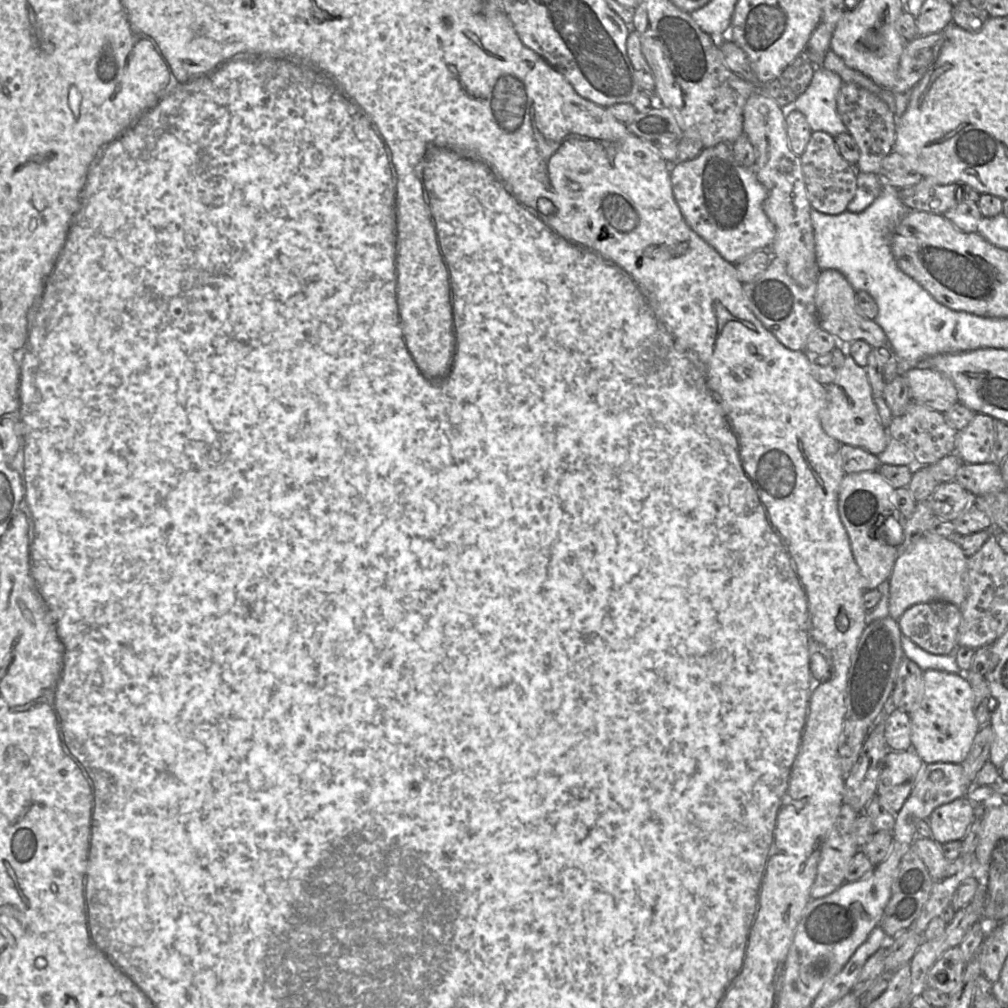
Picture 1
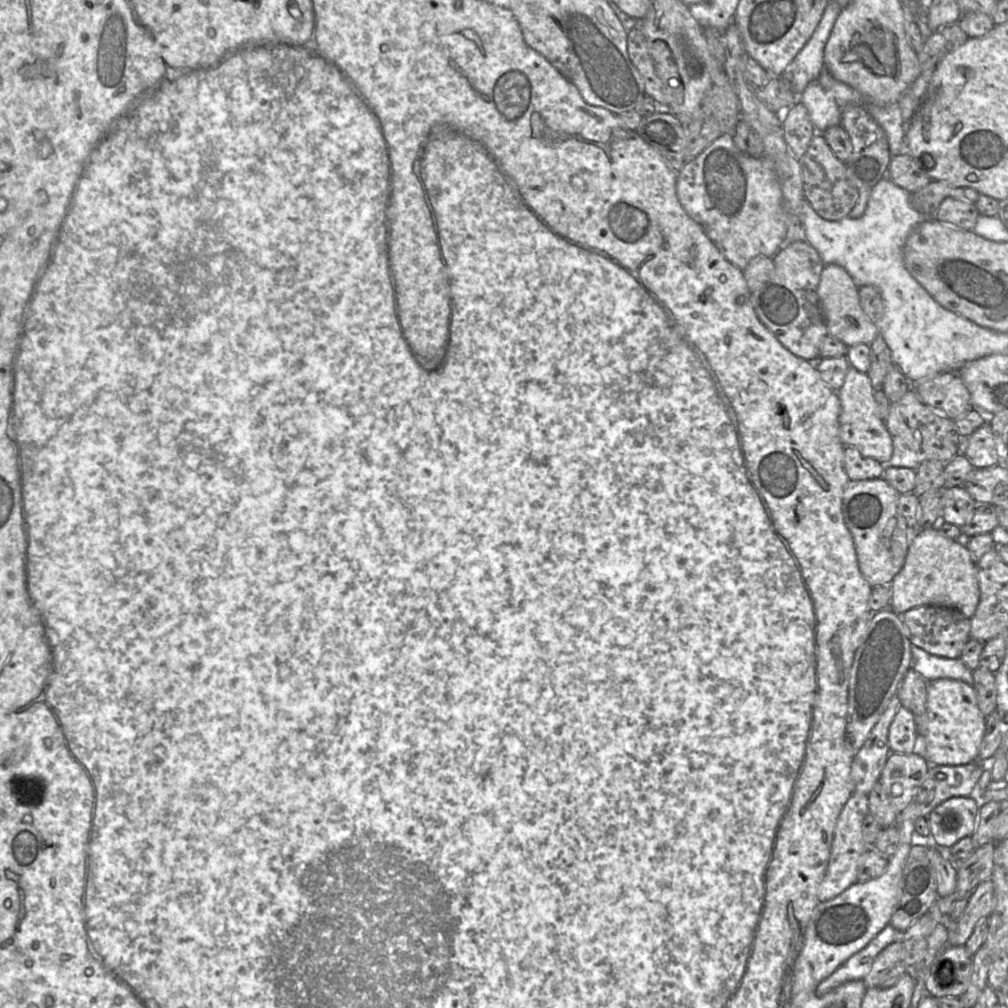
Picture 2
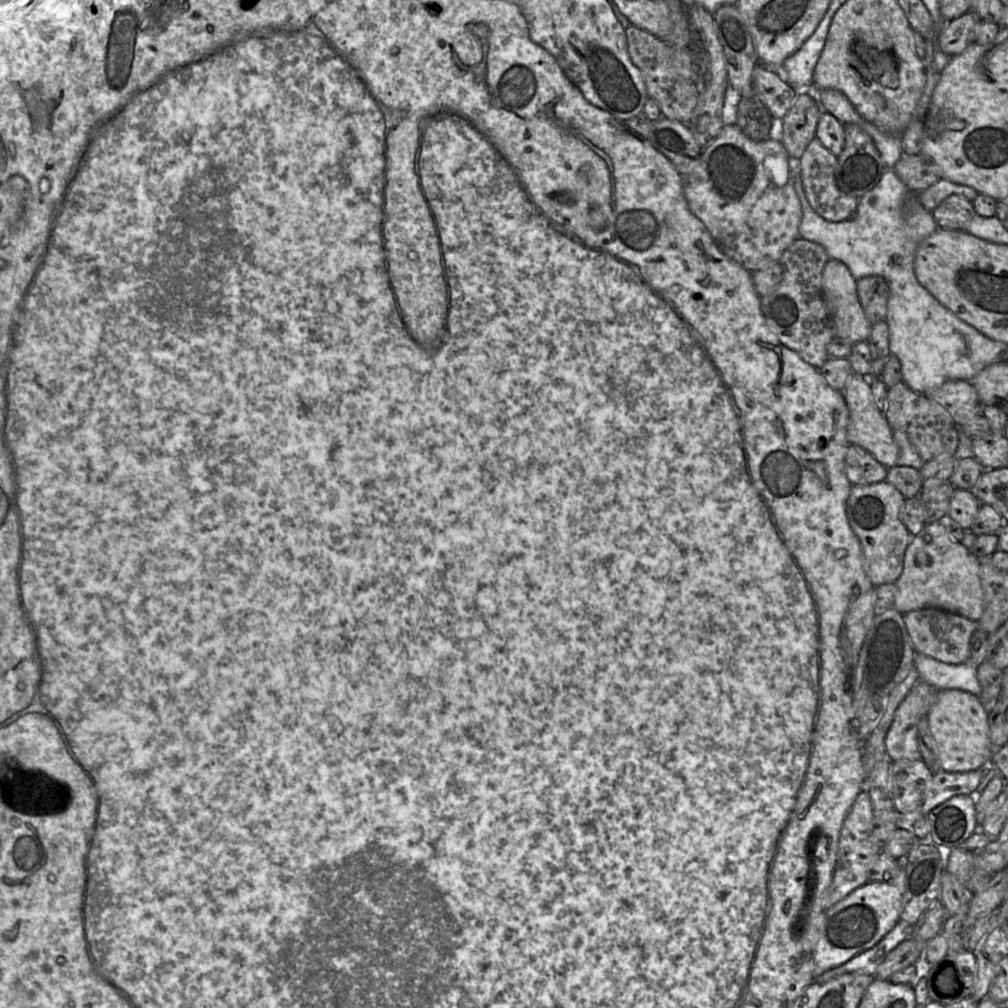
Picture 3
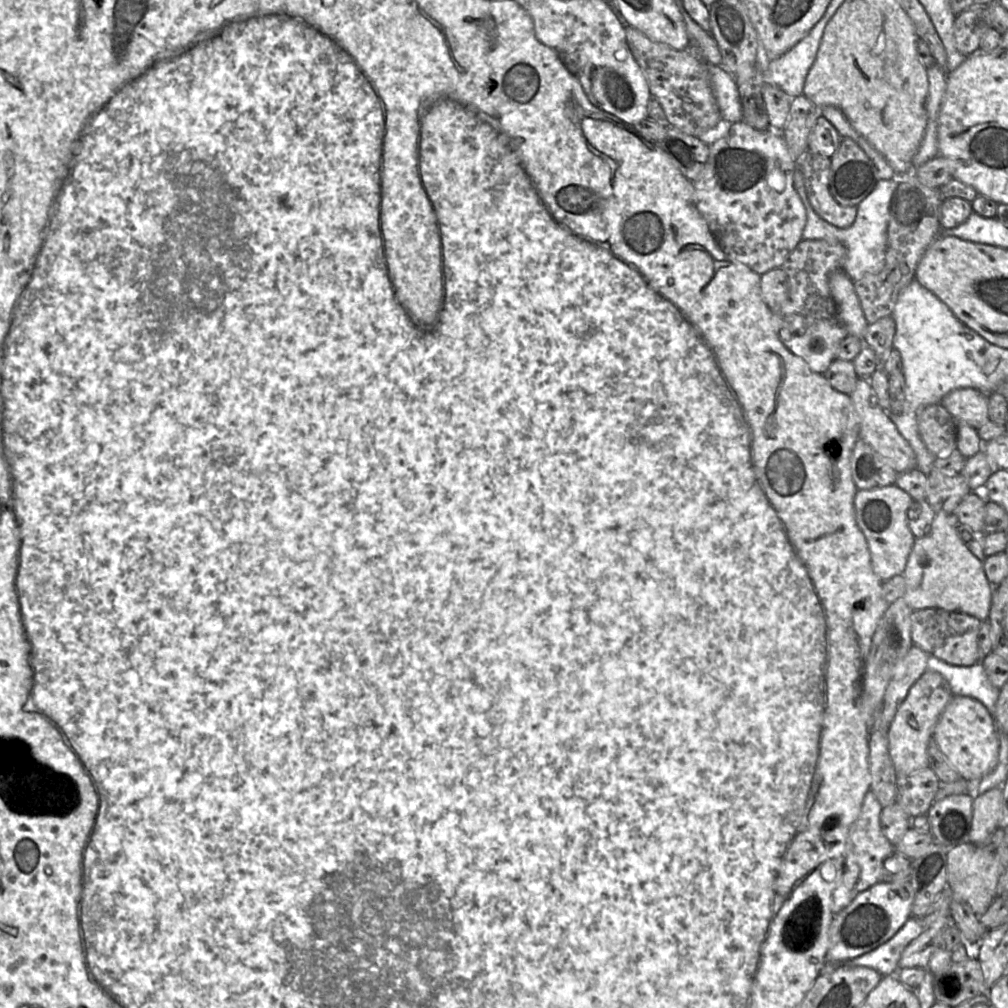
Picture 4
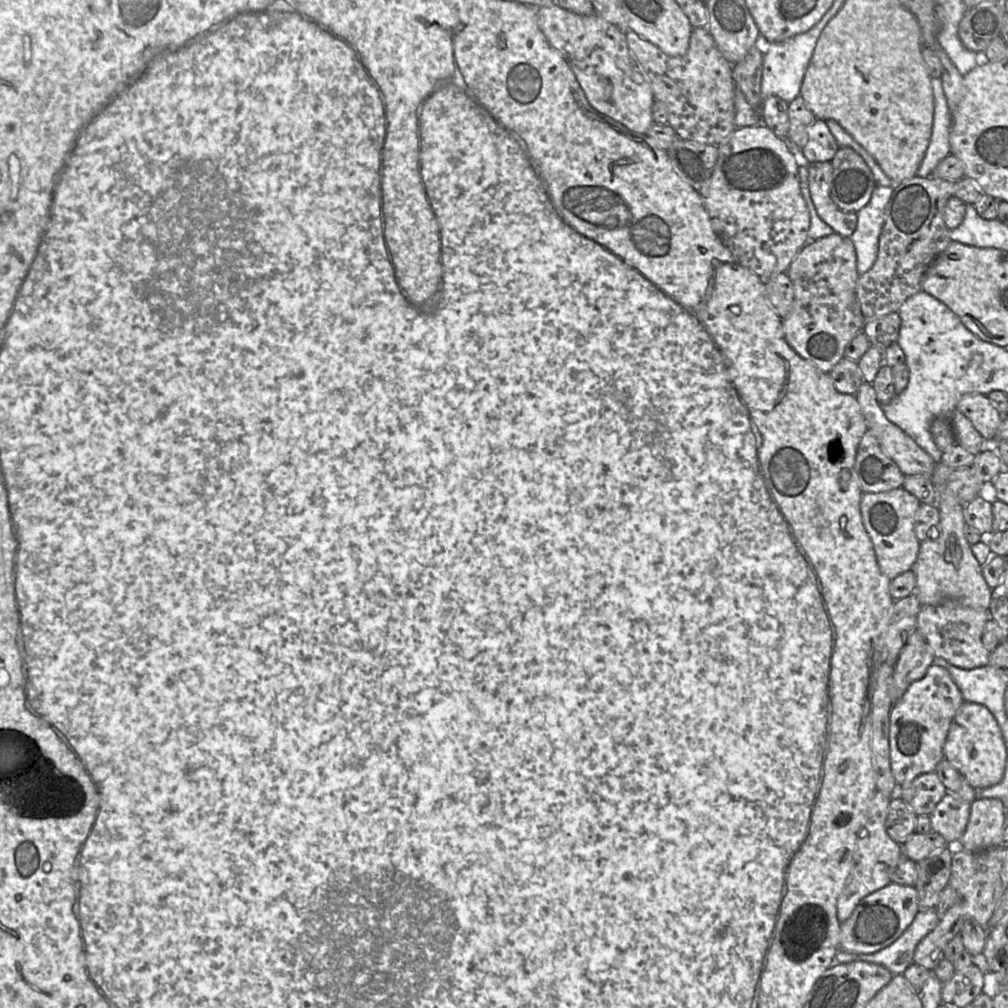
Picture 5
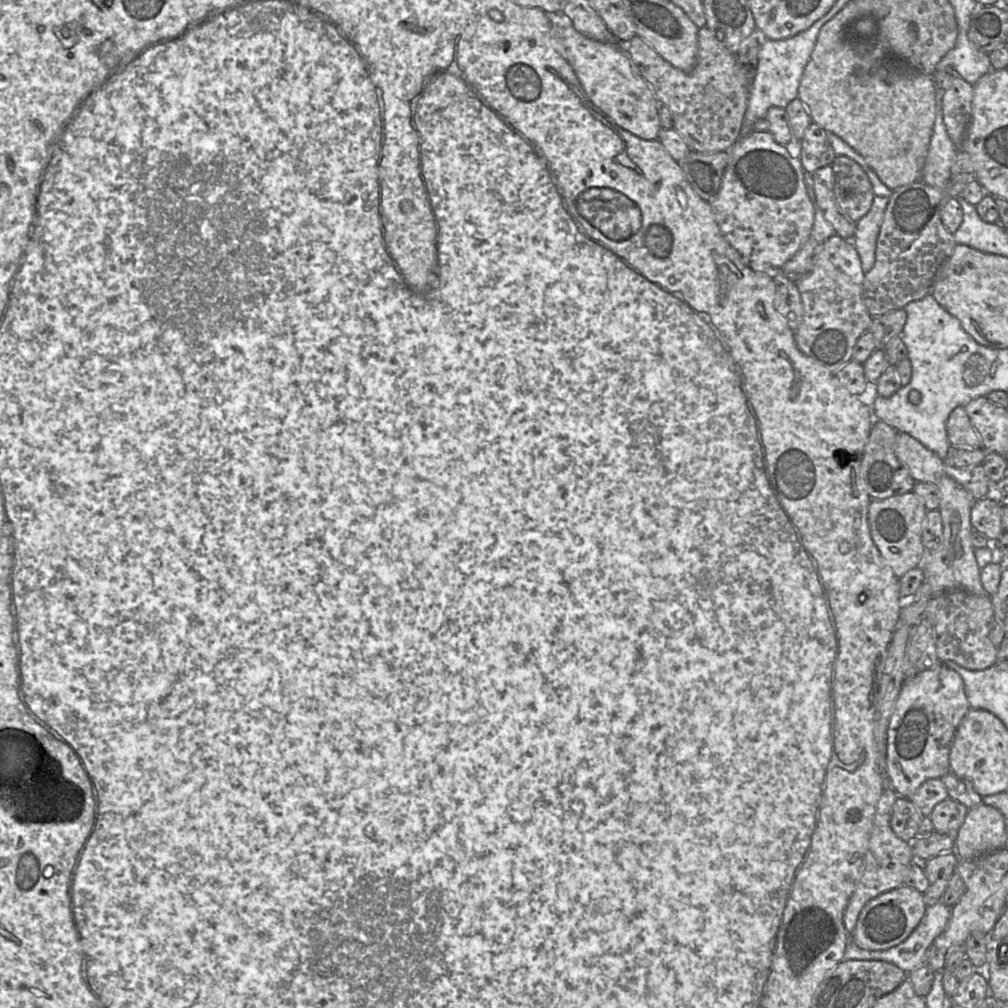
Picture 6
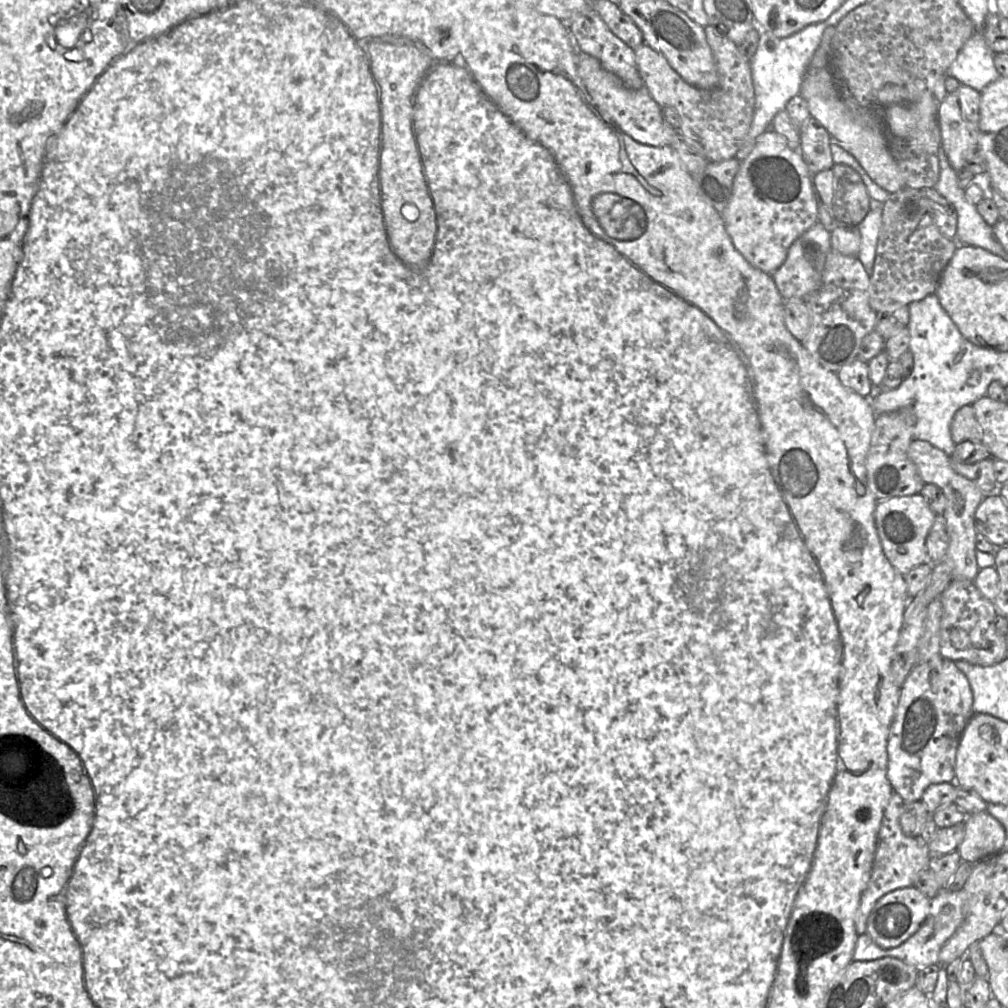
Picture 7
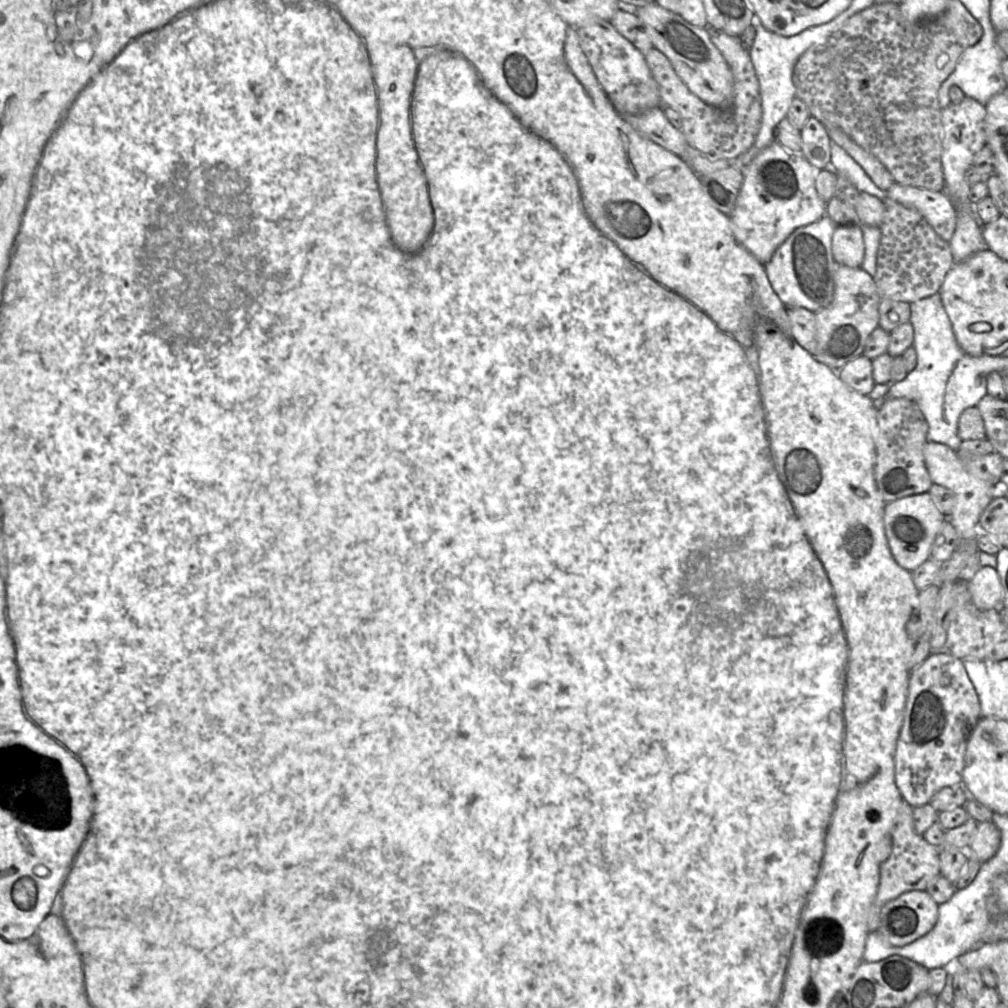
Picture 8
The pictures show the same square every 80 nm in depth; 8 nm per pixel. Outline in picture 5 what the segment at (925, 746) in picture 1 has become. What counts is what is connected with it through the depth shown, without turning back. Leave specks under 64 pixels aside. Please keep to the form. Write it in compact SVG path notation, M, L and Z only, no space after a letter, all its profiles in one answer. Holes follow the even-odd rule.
M964 701L954 716L943 748L944 757L974 789L998 784L1005 772L1007 749L1002 731L983 705Z

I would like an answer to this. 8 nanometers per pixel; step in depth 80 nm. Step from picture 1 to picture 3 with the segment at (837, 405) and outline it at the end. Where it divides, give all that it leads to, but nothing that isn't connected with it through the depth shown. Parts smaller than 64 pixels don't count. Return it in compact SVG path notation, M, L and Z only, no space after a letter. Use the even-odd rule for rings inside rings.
M853 374L841 392L849 409L847 439L850 445L859 445L888 469L896 466L899 448L894 440L892 428L888 424L884 413L878 409L875 403L869 379Z

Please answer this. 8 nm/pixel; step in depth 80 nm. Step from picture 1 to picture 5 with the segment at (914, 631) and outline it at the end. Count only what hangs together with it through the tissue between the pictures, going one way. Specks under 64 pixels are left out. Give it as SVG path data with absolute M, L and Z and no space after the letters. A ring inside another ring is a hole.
M946 601L939 605L922 605L916 630L925 638L935 657L962 669L974 669L989 664L991 652L982 642L984 626L989 618L989 609L978 610L958 601Z

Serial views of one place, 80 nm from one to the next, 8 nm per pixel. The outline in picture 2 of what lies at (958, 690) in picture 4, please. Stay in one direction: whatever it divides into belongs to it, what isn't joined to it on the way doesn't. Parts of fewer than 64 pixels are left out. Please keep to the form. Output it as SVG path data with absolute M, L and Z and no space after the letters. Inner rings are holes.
M911 645L912 668L926 681L941 678L963 681L973 686L973 671L961 660L931 655L915 645Z

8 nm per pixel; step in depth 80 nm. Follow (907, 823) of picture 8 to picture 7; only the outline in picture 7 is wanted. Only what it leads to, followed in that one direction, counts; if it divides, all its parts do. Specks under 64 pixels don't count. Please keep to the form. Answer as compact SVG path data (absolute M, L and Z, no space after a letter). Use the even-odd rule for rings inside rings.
M895 791L892 792L884 810L880 829L878 831L876 852L867 888L863 892L859 908L855 915L855 928L858 935L866 933L867 919L876 902L885 894L896 889L912 887L917 875L928 868L931 854L919 838L906 836L900 826L899 818L905 801Z

